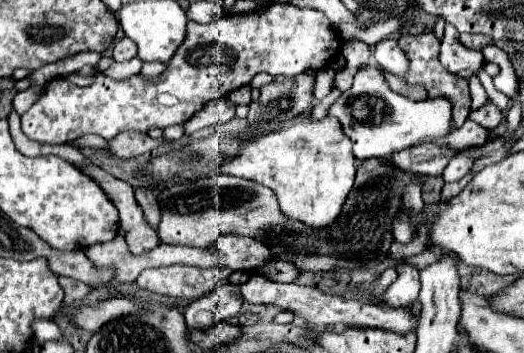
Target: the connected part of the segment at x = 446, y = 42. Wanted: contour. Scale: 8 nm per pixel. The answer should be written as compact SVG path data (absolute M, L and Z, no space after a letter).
M451 25L445 27L445 37L441 41L441 55L439 55L443 67L451 73L457 73L461 69L471 69L473 73L477 73L481 69L481 65L485 63L481 51L463 47L457 41L457 35L459 33L455 31L455 27L451 27Z

